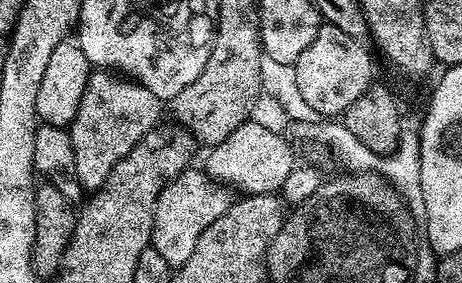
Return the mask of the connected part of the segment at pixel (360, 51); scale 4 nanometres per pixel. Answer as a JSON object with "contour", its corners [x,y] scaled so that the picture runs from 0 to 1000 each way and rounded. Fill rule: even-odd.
{"contour":[[[706,78],[693,81],[686,134],[652,177],[639,212],[643,300],[654,343],[699,417],[734,417],[764,357],[790,332],[803,297],[814,293],[812,226],[803,216],[805,173],[784,141],[760,134],[745,110]]]}

